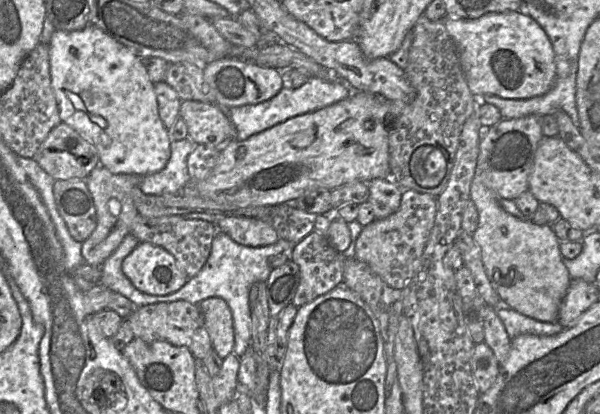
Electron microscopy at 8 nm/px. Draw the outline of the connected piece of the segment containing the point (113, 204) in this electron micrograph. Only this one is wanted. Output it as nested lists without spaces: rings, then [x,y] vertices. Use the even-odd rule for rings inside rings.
[[[101,165],[88,175],[86,184],[96,209],[97,225],[89,238],[82,243],[84,263],[101,267],[126,235],[130,234],[132,223],[138,215],[132,199],[132,190],[139,186],[141,179],[142,177],[133,174],[113,174]]]

